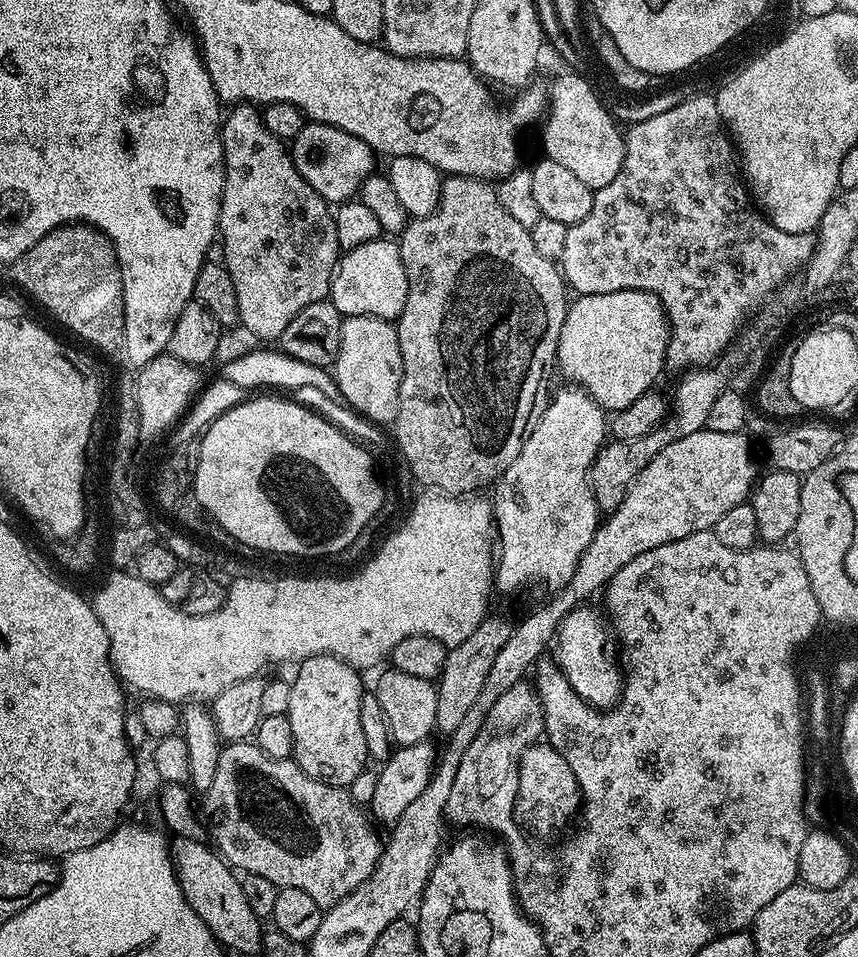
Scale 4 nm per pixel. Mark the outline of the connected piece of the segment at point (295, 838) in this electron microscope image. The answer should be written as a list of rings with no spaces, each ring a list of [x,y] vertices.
[[[228,742],[221,747],[218,770],[214,770],[214,782],[211,784],[210,790],[203,793],[202,800],[204,800],[202,816],[206,821],[211,843],[214,845],[215,851],[219,852],[233,869],[239,870],[241,873],[258,874],[261,878],[270,878],[270,882],[274,882],[279,889],[302,890],[305,894],[310,894],[310,898],[314,898],[314,902],[318,902],[321,910],[332,908],[342,898],[350,895],[355,888],[362,886],[362,882],[366,882],[370,878],[370,874],[374,874],[374,870],[380,861],[382,836],[379,836],[372,829],[374,827],[373,821],[369,819],[361,805],[353,803],[347,791],[310,778],[310,774],[306,774],[296,765],[295,759],[275,760],[274,758],[266,758],[266,754],[262,754],[262,750],[258,750],[255,743]]]

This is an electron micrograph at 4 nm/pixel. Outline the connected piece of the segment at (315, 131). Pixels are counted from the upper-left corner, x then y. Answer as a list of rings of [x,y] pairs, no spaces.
[[[305,122],[302,130],[298,130],[291,140],[290,151],[298,174],[302,174],[302,178],[314,186],[316,193],[332,206],[353,199],[359,193],[362,182],[377,171],[377,153],[369,144],[362,142],[362,138],[338,126]]]

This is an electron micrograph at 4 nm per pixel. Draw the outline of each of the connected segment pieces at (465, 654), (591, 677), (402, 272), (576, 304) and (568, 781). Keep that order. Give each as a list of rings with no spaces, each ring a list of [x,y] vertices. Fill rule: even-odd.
[[[489,615],[476,627],[474,634],[466,638],[466,642],[458,642],[448,648],[446,666],[436,684],[438,694],[436,727],[441,733],[449,734],[457,729],[462,717],[470,710],[470,706],[474,706],[474,698],[478,698],[482,686],[486,686],[486,674],[490,674],[490,666],[494,666],[498,650],[506,646],[506,638],[510,638],[513,627],[511,619],[508,621],[500,616]]]
[[[590,606],[576,608],[561,622],[554,641],[554,661],[560,672],[569,680],[573,690],[583,696],[589,704],[608,706],[621,691],[622,668],[614,652],[608,649],[610,632],[609,629],[608,632],[604,629],[605,617],[599,611],[596,613],[588,607]]]
[[[392,238],[366,242],[366,246],[354,246],[354,250],[341,255],[332,274],[330,299],[345,318],[373,316],[379,320],[395,321],[406,306],[407,293],[406,266],[402,266],[400,245]]]
[[[623,288],[617,292],[610,294],[590,294],[589,296],[577,295],[575,299],[568,305],[568,313],[562,322],[562,330],[558,338],[556,346],[556,363],[555,367],[560,368],[560,372],[565,376],[569,385],[584,389],[589,396],[592,396],[600,407],[604,409],[605,413],[615,414],[626,410],[626,406],[630,406],[630,402],[634,402],[634,398],[638,398],[642,394],[653,391],[656,379],[660,376],[660,371],[665,371],[666,365],[664,359],[666,358],[666,350],[668,349],[668,317],[664,315],[664,307],[662,302],[654,294],[643,292],[642,290],[634,290],[633,288]]]
[[[548,742],[529,744],[518,766],[518,794],[515,817],[529,837],[548,840],[559,832],[569,831],[568,823],[577,819],[582,808],[582,797],[576,786],[574,773],[558,750]]]

